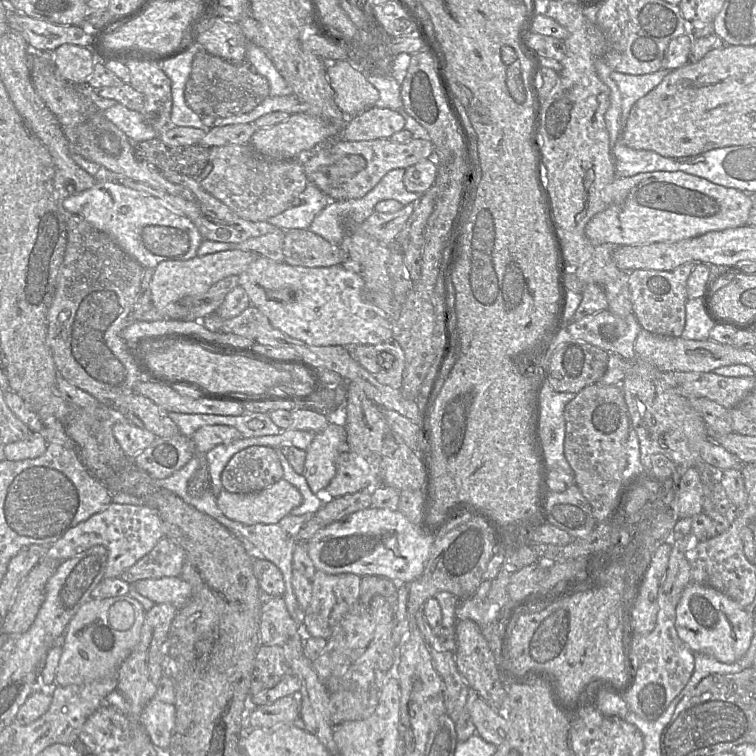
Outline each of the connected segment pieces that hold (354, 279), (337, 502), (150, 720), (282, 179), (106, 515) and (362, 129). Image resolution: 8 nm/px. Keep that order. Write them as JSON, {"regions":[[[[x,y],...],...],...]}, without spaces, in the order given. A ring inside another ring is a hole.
{"regions":[[[[262,256],[239,275],[239,285],[245,289],[251,305],[259,309],[273,327],[310,346],[392,344],[394,356],[380,353],[378,363],[381,370],[374,376],[383,385],[401,388],[405,369],[403,349],[392,338],[392,321],[382,309],[365,299],[365,283],[359,274],[341,265],[292,266]]],[[[361,490],[342,497],[327,499],[322,508],[315,514],[315,518],[323,526],[330,525],[355,512],[370,508],[371,498],[372,494],[368,490]]],[[[152,698],[142,711],[140,722],[154,746],[165,752],[171,745],[176,709],[173,704]]],[[[251,145],[211,148],[212,171],[201,187],[233,210],[239,218],[253,222],[267,221],[289,207],[301,205],[299,195],[308,184],[302,159],[272,160],[259,156]]],[[[110,503],[106,508],[89,519],[69,529],[59,540],[49,546],[43,559],[65,561],[95,545],[102,545],[108,550],[108,562],[104,578],[120,578],[122,573],[148,554],[164,537],[164,524],[156,509],[145,505]]],[[[373,106],[349,117],[339,138],[347,141],[390,138],[404,126],[405,120],[397,111]]]]}

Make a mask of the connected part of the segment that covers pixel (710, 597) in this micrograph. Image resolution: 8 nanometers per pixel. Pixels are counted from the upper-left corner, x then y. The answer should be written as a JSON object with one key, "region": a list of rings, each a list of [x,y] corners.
{"region":[[[692,581],[676,606],[675,626],[678,636],[693,653],[705,653],[726,664],[741,659],[755,636],[746,608],[717,590]]]}

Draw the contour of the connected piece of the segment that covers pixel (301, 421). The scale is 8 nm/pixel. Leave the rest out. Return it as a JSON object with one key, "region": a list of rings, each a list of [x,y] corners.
{"region":[[[274,410],[270,419],[281,430],[303,430],[320,432],[328,425],[328,417],[310,410]]]}

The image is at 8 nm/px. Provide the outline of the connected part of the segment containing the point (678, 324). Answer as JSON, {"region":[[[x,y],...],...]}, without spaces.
{"region":[[[686,262],[668,270],[636,269],[629,272],[628,286],[633,313],[642,329],[660,336],[680,337],[685,326],[687,280],[696,263]]]}

